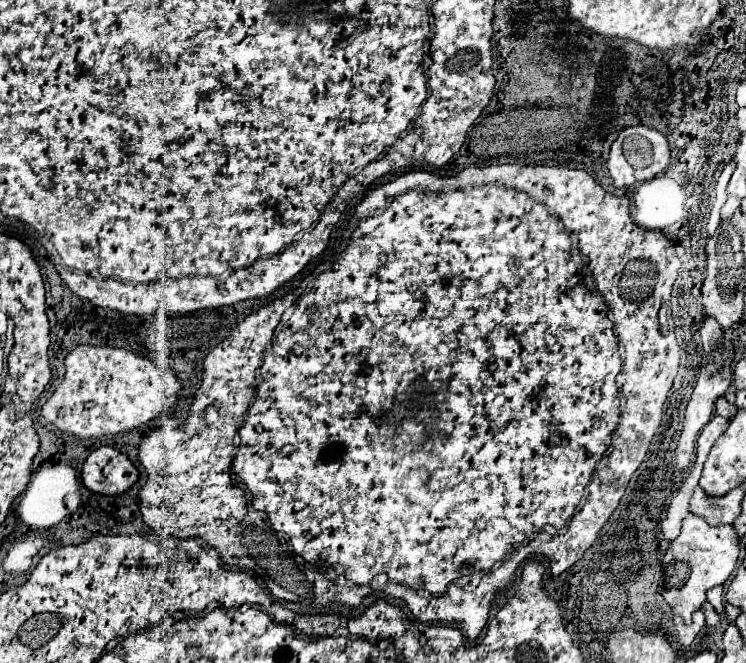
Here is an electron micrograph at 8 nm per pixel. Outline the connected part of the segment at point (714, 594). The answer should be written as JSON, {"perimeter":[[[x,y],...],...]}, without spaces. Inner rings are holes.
{"perimeter":[[[716,586],[710,589],[710,593],[708,593],[708,601],[710,601],[710,605],[716,609],[717,613],[725,614],[723,604],[723,586]]]}

